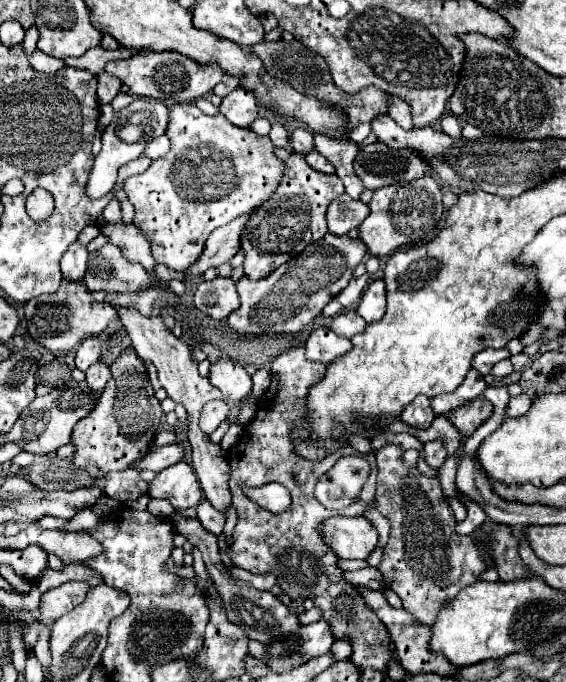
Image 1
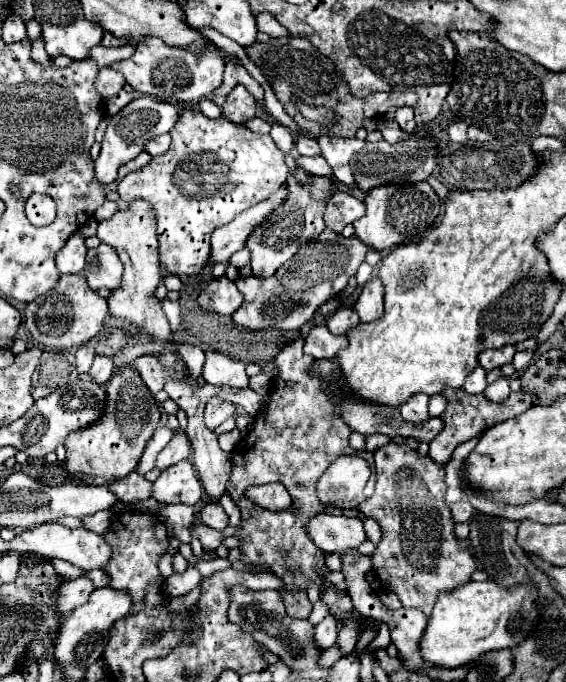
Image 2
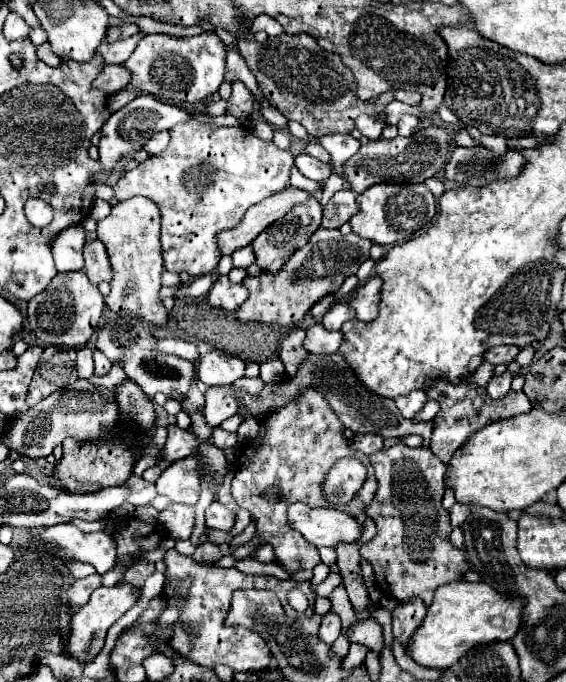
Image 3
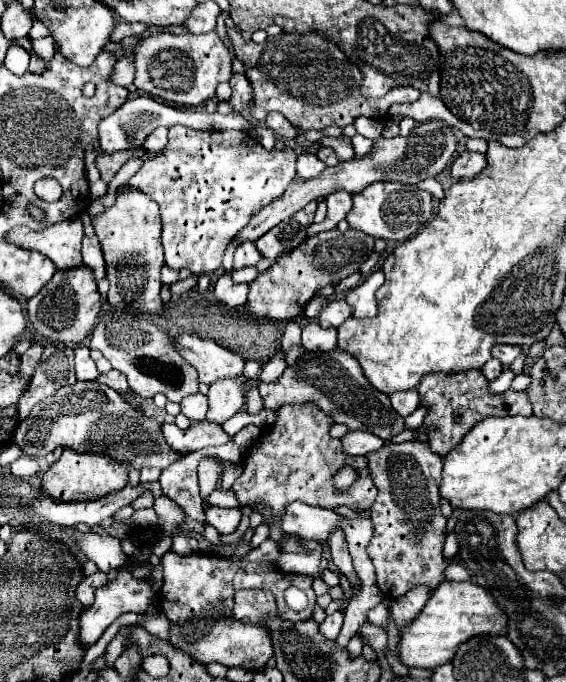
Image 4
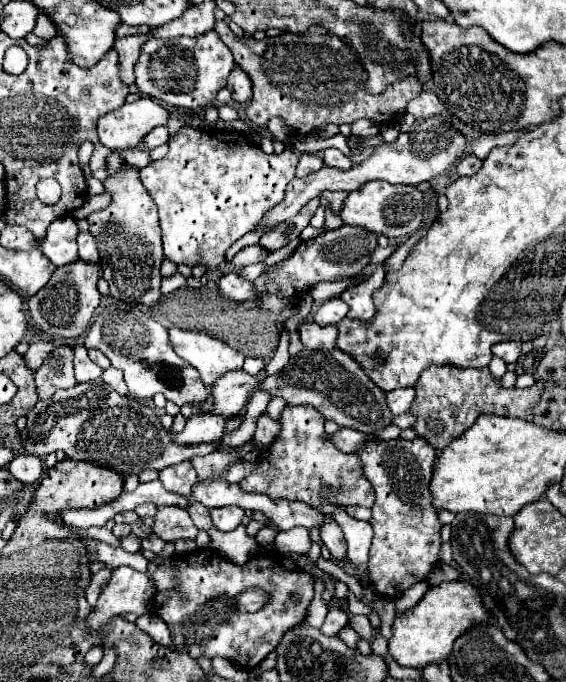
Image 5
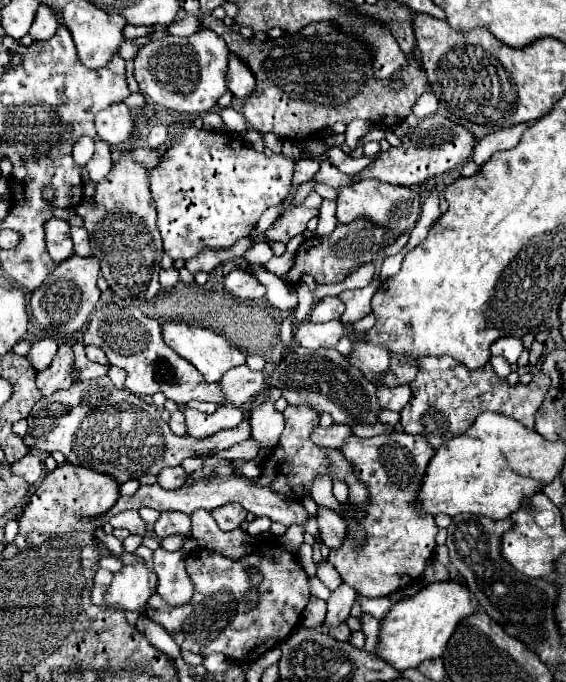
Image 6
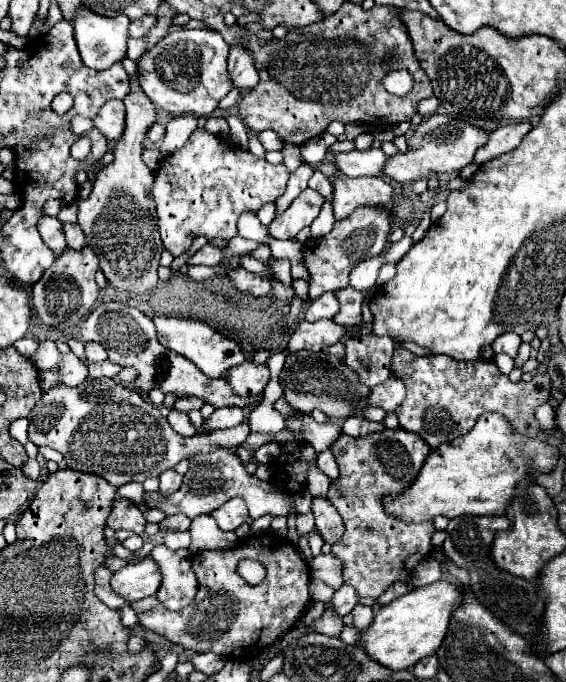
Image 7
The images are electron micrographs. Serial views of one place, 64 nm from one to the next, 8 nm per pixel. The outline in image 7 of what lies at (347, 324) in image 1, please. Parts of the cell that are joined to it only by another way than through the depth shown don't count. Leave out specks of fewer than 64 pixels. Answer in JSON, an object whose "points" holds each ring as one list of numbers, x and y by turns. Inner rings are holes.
{"points":[[326,292,326,294,322,294,320,298,316,298,308,304,308,308,304,310,304,318,308,322,334,318,338,314,338,310,340,310,340,302,336,300,336,296,332,292]]}

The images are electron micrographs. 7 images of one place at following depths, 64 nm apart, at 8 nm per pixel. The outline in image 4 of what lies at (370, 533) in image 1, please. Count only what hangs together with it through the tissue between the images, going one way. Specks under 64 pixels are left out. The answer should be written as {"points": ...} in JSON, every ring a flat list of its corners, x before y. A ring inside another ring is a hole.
{"points":[[292,502,286,506,286,512,282,516,284,532,298,534,304,540,316,540,316,542,328,542,332,532,336,528,342,528,344,516,330,508,320,506,308,506,304,502]]}

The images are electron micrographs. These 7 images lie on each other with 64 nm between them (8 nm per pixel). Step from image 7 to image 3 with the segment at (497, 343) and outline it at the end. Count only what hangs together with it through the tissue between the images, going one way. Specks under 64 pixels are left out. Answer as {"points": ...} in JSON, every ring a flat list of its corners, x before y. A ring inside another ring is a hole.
{"points":[[494,346,484,352,484,362,492,364,492,366,510,364,510,362,514,362,518,350,520,350,518,346]]}

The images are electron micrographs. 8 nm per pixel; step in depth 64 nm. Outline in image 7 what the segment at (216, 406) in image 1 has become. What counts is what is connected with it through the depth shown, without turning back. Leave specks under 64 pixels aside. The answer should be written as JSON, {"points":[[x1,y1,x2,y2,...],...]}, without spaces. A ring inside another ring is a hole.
{"points":[[244,362,236,368,230,368,228,370,228,376,226,376,228,384,232,386,232,392,236,396,256,396,256,394,262,394,268,380,270,380,270,372,266,366,254,366,252,362]]}

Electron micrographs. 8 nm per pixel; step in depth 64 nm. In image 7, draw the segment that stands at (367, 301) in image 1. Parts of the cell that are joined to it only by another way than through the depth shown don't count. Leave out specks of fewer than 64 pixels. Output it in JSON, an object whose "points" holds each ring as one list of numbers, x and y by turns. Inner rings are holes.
{"points":[[346,286,342,290,336,290,336,298,340,300,340,312,334,316,338,324,342,326,358,326,362,324,362,302,374,292,374,288,370,290,354,290,352,286]]}

